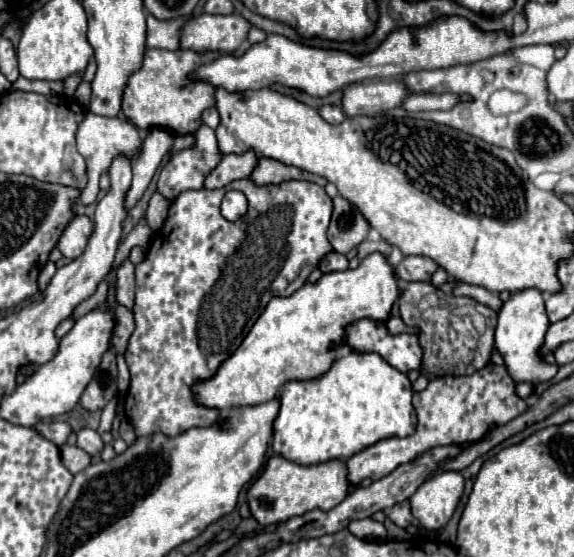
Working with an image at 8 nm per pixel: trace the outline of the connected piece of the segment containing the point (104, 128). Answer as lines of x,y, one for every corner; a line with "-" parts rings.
86,113
86,119
80,123
76,133
76,143
80,155
86,159
88,165
88,187
82,191
80,197
80,203
85,206
96,201
100,175
108,171
108,165
112,165
112,157
116,157
116,153
128,153
128,157
134,159
136,153
140,153
142,149
138,127
132,125
126,117
102,117
94,113

